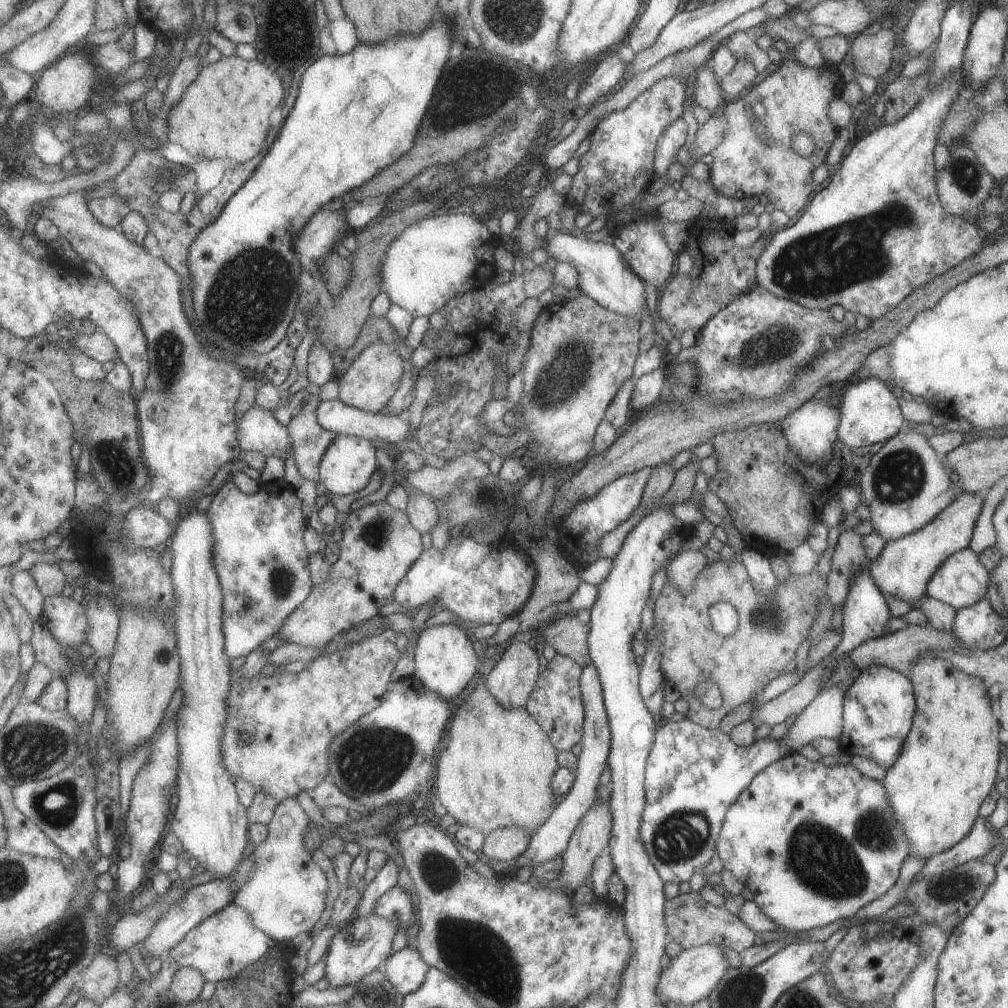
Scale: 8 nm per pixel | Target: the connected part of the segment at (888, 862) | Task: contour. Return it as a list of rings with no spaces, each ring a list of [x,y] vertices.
[[[799,752],[786,755],[773,762],[752,779],[748,788],[742,791],[738,800],[728,809],[717,840],[717,853],[723,863],[723,868],[730,870],[744,887],[754,892],[754,902],[762,909],[762,912],[766,913],[767,917],[790,933],[826,926],[848,916],[854,917],[860,908],[870,904],[896,884],[900,868],[910,852],[910,841],[896,820],[888,791],[882,781],[860,773],[852,763],[826,766],[820,761],[809,760]]]

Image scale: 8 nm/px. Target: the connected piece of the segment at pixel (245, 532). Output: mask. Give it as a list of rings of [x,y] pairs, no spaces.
[[[231,474],[230,478],[224,484],[211,500],[208,502],[209,515],[213,520],[215,526],[215,533],[217,538],[217,551],[216,560],[217,567],[219,568],[219,575],[223,582],[224,592],[226,596],[226,614],[225,614],[225,633],[227,634],[227,651],[231,656],[231,661],[240,656],[250,656],[256,648],[260,648],[268,638],[276,636],[280,630],[283,629],[284,623],[287,622],[289,616],[300,608],[308,600],[308,597],[314,592],[316,588],[311,575],[311,552],[307,547],[305,539],[306,529],[309,527],[308,516],[304,514],[304,502],[300,500],[300,496],[294,491],[294,487],[286,482],[265,484],[260,492],[256,494],[245,493],[236,483],[234,475]]]

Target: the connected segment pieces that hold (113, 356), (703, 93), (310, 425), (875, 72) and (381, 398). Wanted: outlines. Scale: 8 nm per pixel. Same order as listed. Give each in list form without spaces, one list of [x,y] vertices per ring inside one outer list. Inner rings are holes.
[[[80,332],[70,342],[76,349],[102,364],[106,364],[110,360],[116,363],[122,360],[116,341],[106,332],[95,332],[91,335]]]
[[[707,63],[700,66],[695,75],[697,77],[697,86],[694,103],[706,108],[711,116],[716,116],[728,101],[724,90],[720,86],[720,80],[710,68],[710,64]]]
[[[315,390],[304,399],[304,403],[294,413],[289,425],[295,445],[296,465],[302,476],[316,482],[322,482],[320,468],[328,449],[338,438],[320,424],[318,405],[320,396]]]
[[[881,29],[877,34],[858,34],[851,39],[850,47],[855,70],[878,79],[892,64],[896,52],[895,44],[892,29]]]
[[[376,343],[369,346],[340,381],[340,396],[345,403],[373,413],[382,413],[399,391],[405,377],[405,362],[395,345]]]

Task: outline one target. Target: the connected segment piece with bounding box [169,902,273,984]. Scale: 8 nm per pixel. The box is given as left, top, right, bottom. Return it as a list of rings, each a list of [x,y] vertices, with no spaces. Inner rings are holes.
[[[234,902],[198,923],[169,954],[179,960],[182,967],[200,969],[209,982],[217,984],[238,976],[246,968],[256,968],[256,963],[272,945],[269,934],[256,926],[248,909]]]

